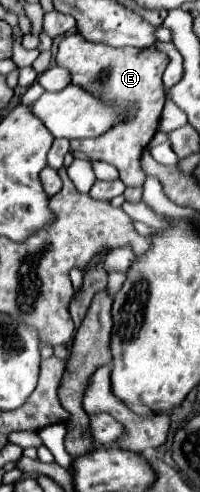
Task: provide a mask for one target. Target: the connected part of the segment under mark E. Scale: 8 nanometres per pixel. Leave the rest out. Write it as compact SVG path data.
M79 32L67 34L59 42L59 52L55 56L57 64L71 72L71 84L81 86L95 98L107 102L117 110L127 110L129 106L135 108L133 118L115 124L105 134L91 138L91 140L71 140L71 152L79 152L89 160L103 160L113 164L125 186L143 186L145 172L141 170L141 154L159 130L159 118L165 102L165 90L161 76L169 62L167 54L157 50L155 46L149 48L113 48L103 42L87 42Z

